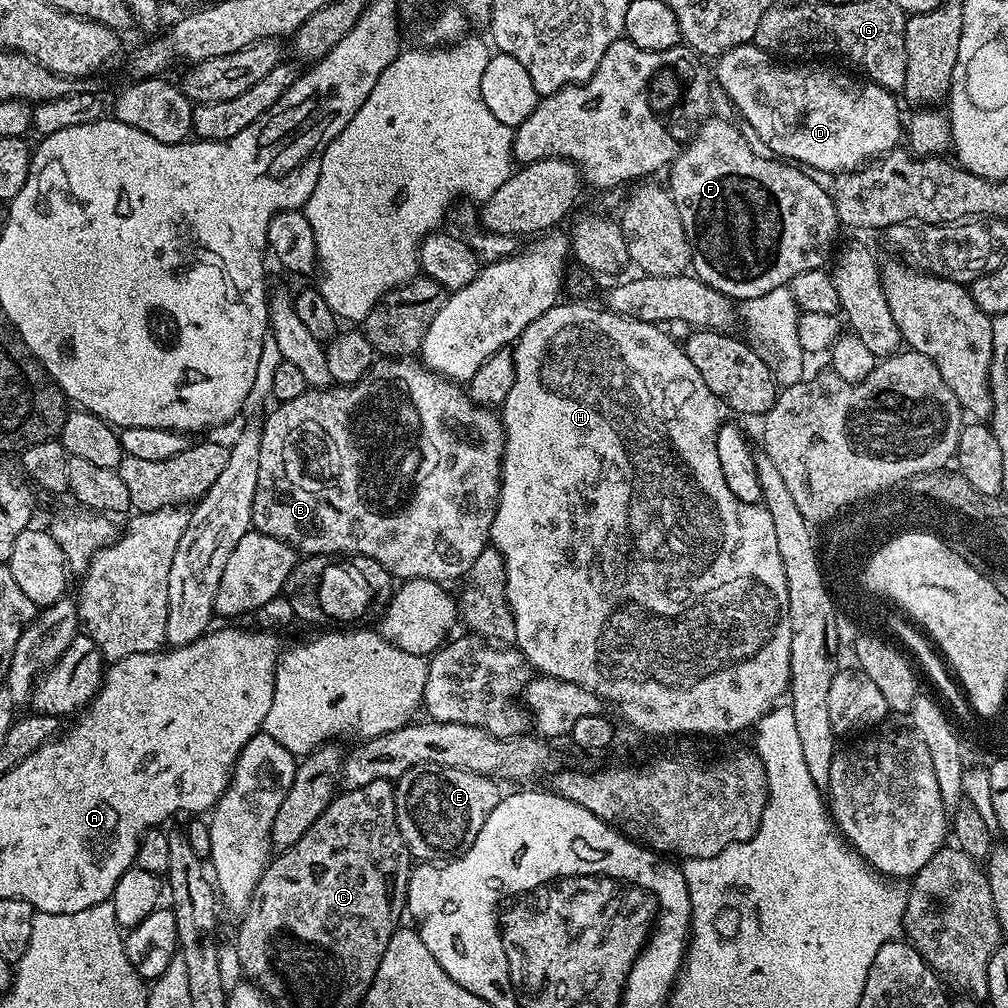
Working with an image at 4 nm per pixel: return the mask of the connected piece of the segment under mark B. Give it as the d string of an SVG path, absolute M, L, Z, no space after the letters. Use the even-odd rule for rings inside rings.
M380 358L357 384L314 388L275 405L276 409L262 420L258 454L258 490L254 490L252 528L270 538L286 542L297 553L308 556L355 554L369 556L397 581L459 581L474 566L474 558L489 543L496 503L500 497L500 466L504 459L504 425L491 407L477 406L459 383L431 372L416 358ZM377 492L376 497L368 496Z

